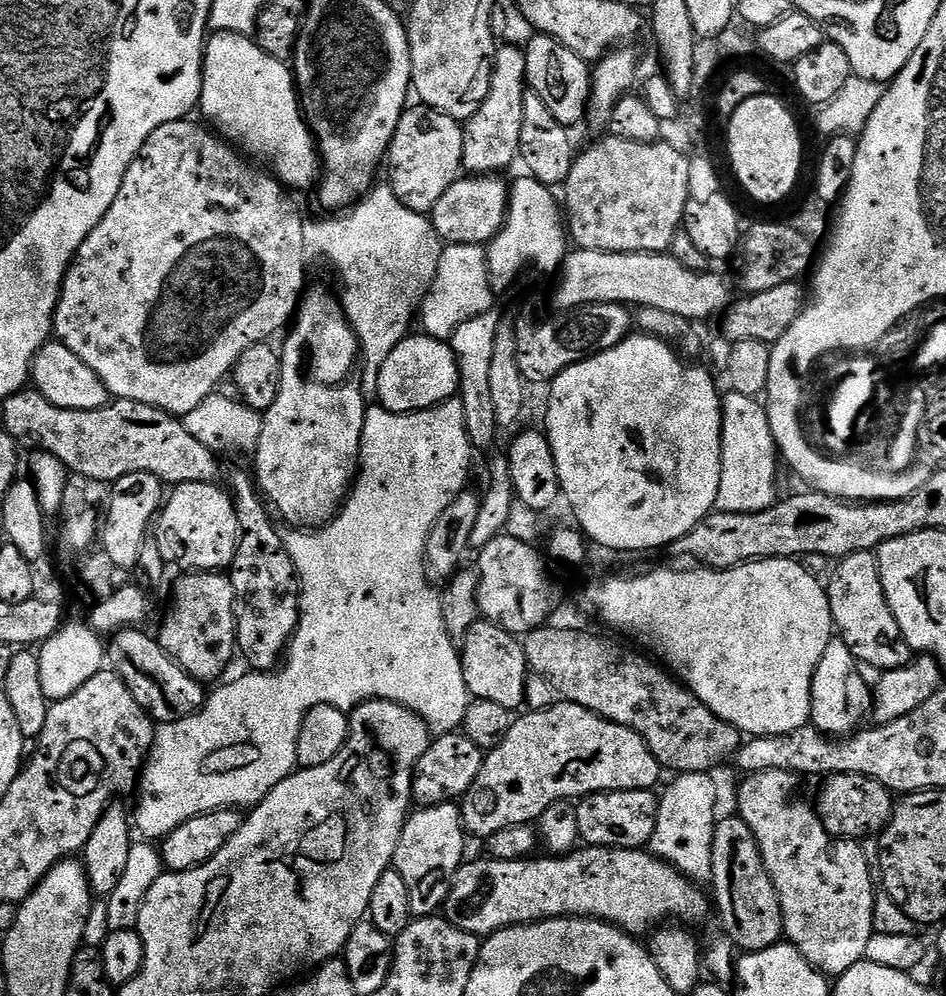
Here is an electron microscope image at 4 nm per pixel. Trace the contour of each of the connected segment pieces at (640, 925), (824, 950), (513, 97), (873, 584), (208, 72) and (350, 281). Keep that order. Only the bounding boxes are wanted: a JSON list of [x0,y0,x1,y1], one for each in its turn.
[[442,846,710,938],[736,770,876,978],[463,42,528,174],[826,552,914,670],[199,32,322,189],[304,186,445,382]]

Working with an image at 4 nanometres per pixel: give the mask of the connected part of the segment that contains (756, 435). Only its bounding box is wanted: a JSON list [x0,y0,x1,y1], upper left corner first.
[715,390,778,514]

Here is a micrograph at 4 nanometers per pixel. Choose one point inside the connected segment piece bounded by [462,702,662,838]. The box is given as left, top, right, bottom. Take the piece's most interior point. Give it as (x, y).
(567, 752)

